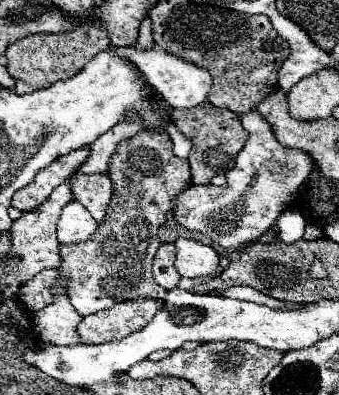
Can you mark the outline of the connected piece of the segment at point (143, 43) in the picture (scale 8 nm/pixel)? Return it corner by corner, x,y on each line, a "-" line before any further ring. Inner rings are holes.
146,16
144,22
140,24
140,36
138,36
134,48
136,48
136,50
150,50
150,48
154,48
152,28
150,28
150,18
148,18
148,16

